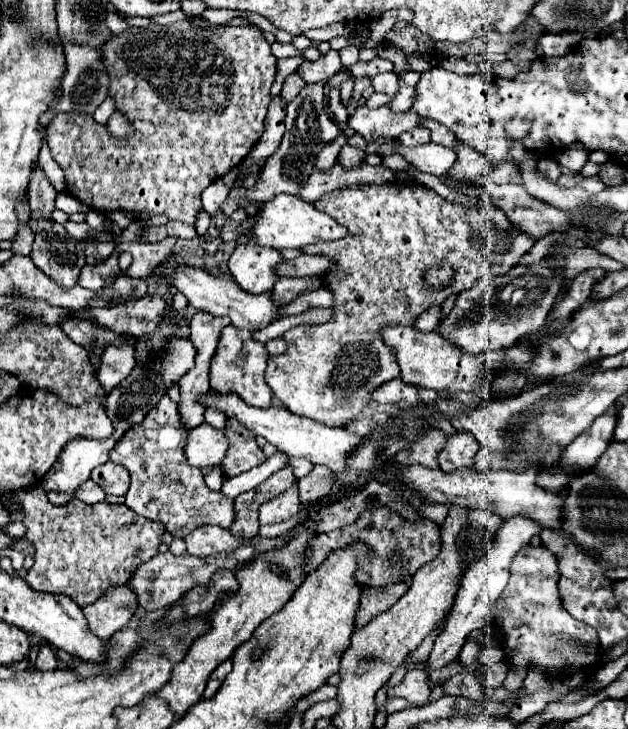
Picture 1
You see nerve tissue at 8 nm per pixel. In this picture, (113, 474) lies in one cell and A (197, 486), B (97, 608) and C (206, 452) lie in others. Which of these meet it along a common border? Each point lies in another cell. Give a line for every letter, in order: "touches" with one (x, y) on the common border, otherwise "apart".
A: touches (127, 471)
B: apart
C: apart

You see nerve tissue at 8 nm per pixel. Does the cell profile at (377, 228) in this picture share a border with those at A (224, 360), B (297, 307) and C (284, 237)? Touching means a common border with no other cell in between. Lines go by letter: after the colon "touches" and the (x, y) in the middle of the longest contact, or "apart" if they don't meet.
A: touches (264, 377)
B: touches (332, 294)
C: touches (335, 221)

